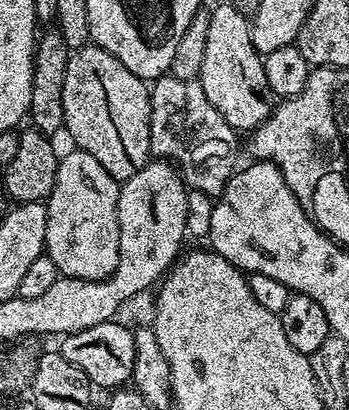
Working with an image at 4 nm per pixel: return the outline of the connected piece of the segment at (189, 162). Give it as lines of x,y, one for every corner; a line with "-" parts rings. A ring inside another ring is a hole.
162,76
152,83
149,99
151,100
150,155
157,160
172,162
190,191
198,190
201,194
213,194
212,196
221,195
239,166
239,161
237,162
238,131
233,130
231,124
227,124
227,120
219,116
219,112
215,112
215,107
212,106
211,100
207,100
198,79
179,80
172,76

